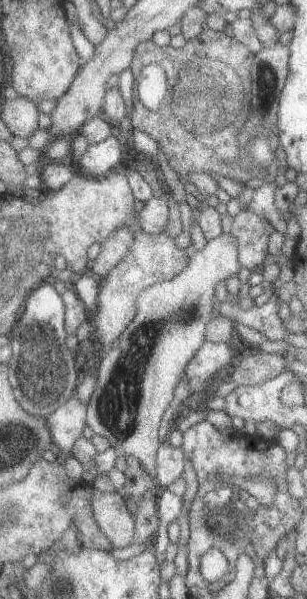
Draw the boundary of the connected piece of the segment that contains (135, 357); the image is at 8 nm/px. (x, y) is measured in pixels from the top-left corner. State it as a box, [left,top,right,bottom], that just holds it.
[86,232,238,480]

